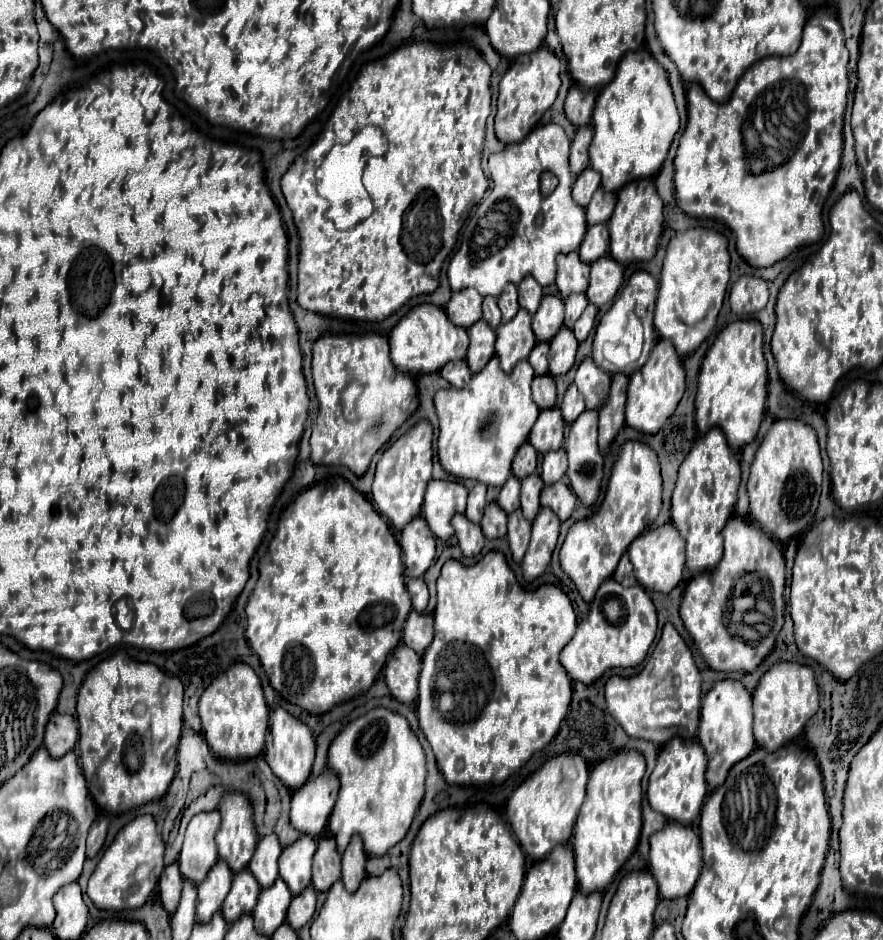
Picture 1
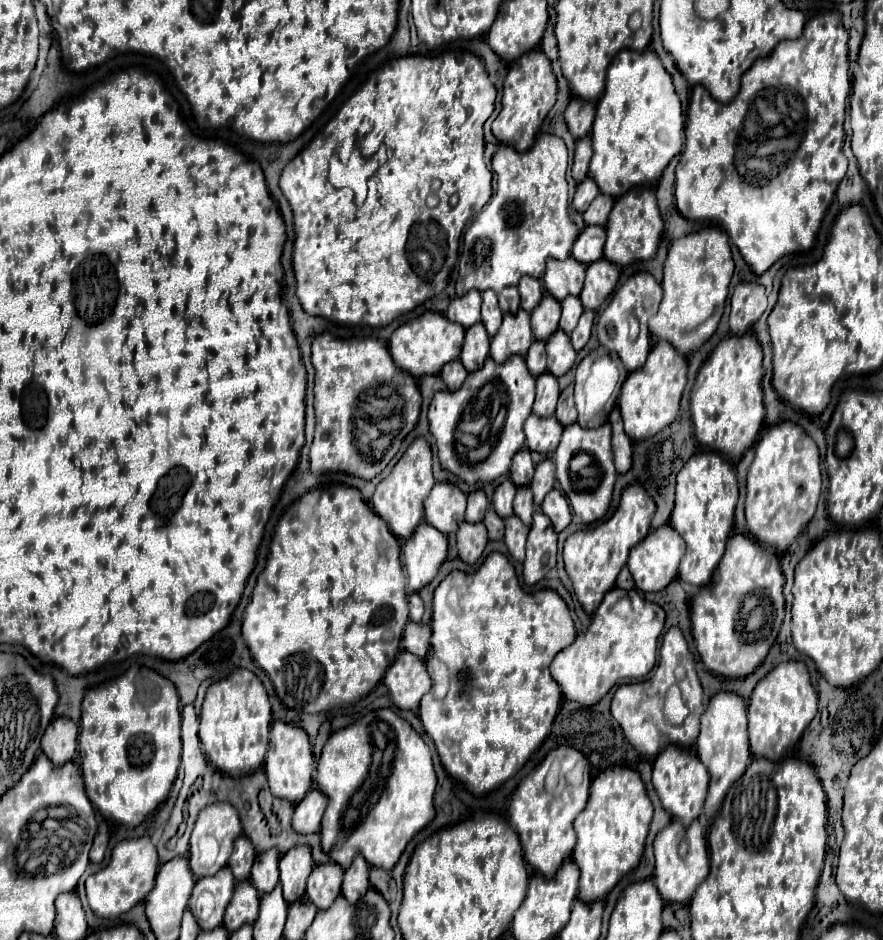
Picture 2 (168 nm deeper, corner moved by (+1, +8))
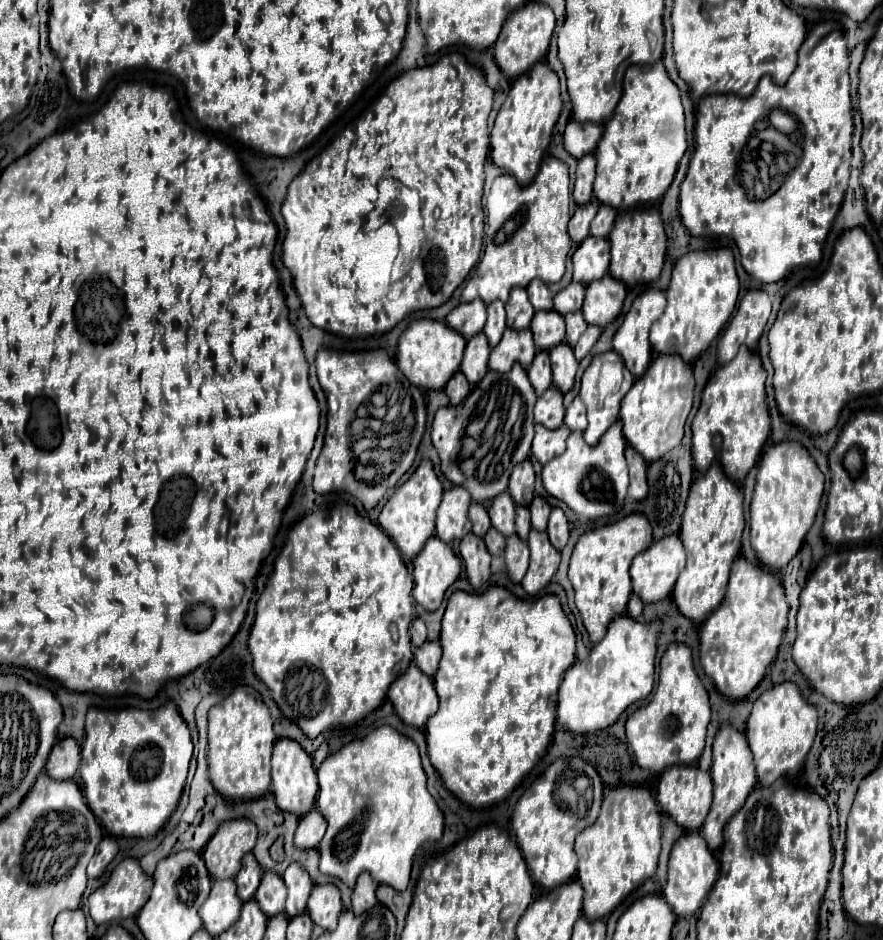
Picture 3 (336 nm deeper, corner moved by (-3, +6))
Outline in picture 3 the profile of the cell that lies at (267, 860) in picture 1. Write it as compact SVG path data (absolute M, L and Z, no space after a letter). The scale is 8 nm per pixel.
M264 874L262 876L262 884L256 892L256 902L268 918L286 912L286 908L284 908L286 892L284 890L286 890L284 882L278 874Z

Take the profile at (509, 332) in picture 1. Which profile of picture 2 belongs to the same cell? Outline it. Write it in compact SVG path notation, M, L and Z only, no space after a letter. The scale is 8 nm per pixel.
M518 308L516 314L504 314L500 330L496 336L492 336L490 356L496 360L496 364L504 364L514 354L526 356L532 340L534 334L530 330L530 314Z

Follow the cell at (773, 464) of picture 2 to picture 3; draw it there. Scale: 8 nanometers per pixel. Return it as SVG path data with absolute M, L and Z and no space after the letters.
M780 442L764 450L750 504L750 546L762 566L782 570L802 548L824 492L824 476L800 442Z

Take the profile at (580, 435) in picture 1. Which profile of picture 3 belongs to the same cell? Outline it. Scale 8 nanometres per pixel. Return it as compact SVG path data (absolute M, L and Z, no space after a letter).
M618 420L598 442L598 446L588 446L582 434L572 432L564 454L552 458L542 468L544 490L566 502L582 520L596 520L618 510L626 498L628 490L628 466L624 458L626 440L622 436L622 422Z

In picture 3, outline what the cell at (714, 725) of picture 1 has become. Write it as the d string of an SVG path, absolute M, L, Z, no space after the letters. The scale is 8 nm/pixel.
M722 726L714 740L714 764L712 764L712 780L714 780L714 802L702 826L702 836L710 850L718 850L724 842L724 826L732 818L736 810L746 802L748 794L756 786L754 760L748 750L748 742L744 742L744 732L734 730L732 726Z

